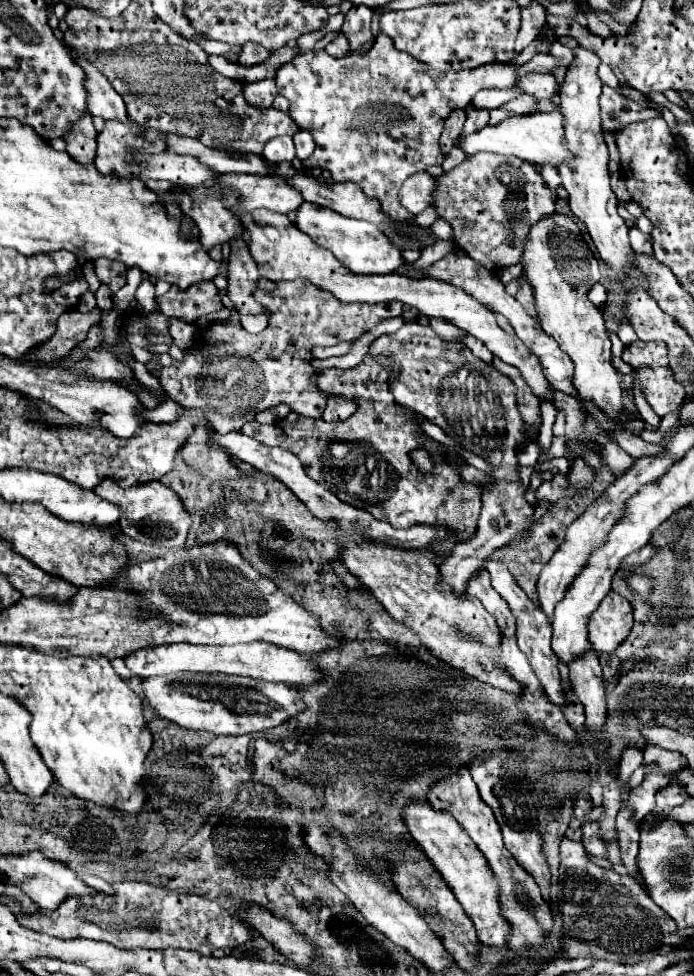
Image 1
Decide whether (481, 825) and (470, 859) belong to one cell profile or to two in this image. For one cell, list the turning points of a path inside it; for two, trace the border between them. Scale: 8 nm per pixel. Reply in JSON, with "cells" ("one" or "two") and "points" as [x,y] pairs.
{"cells":"two","points":[[461,826],[463,831],[466,831],[467,837],[471,838],[471,843],[475,845],[475,849],[482,853],[483,859],[486,859],[488,868]]}

